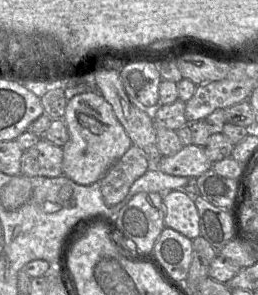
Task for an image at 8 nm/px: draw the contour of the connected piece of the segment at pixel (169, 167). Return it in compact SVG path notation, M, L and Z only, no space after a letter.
M191 144L184 146L174 155L161 157L153 167L169 175L197 179L212 169L213 162L208 158L205 147Z

